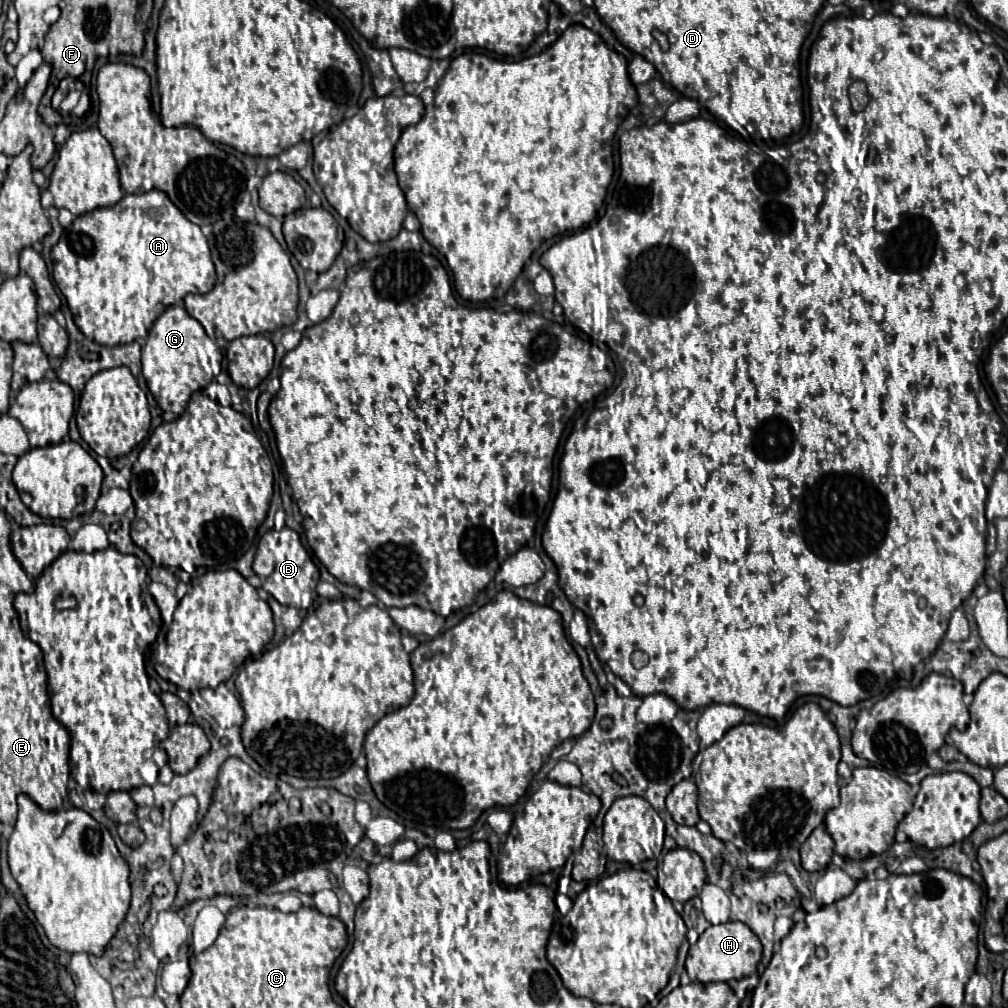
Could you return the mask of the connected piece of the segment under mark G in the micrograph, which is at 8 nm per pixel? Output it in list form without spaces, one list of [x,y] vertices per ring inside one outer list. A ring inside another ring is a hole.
[[[171,305],[153,323],[147,335],[147,343],[141,352],[141,372],[157,405],[163,411],[181,415],[189,403],[191,393],[195,393],[197,389],[205,389],[211,379],[221,372],[223,356],[215,340],[208,337],[199,321],[187,315],[185,307]]]

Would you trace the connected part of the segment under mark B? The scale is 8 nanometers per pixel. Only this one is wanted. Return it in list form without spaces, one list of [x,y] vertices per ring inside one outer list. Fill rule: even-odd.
[[[285,527],[281,531],[271,530],[265,533],[259,541],[253,571],[261,579],[261,587],[271,593],[281,605],[291,605],[297,609],[305,609],[313,603],[315,587],[319,583],[319,571],[307,551],[303,549],[299,535],[294,530]]]

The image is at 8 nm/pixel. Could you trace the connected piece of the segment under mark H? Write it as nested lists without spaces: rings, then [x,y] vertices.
[[[729,921],[721,925],[711,925],[699,937],[695,945],[691,945],[685,961],[686,972],[691,981],[711,983],[711,981],[729,981],[743,979],[757,971],[757,963],[761,961],[761,943],[757,935],[741,921]]]

